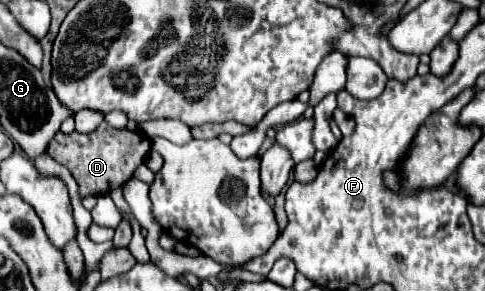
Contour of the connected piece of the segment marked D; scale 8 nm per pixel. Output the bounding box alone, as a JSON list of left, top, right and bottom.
[48,122,152,198]

